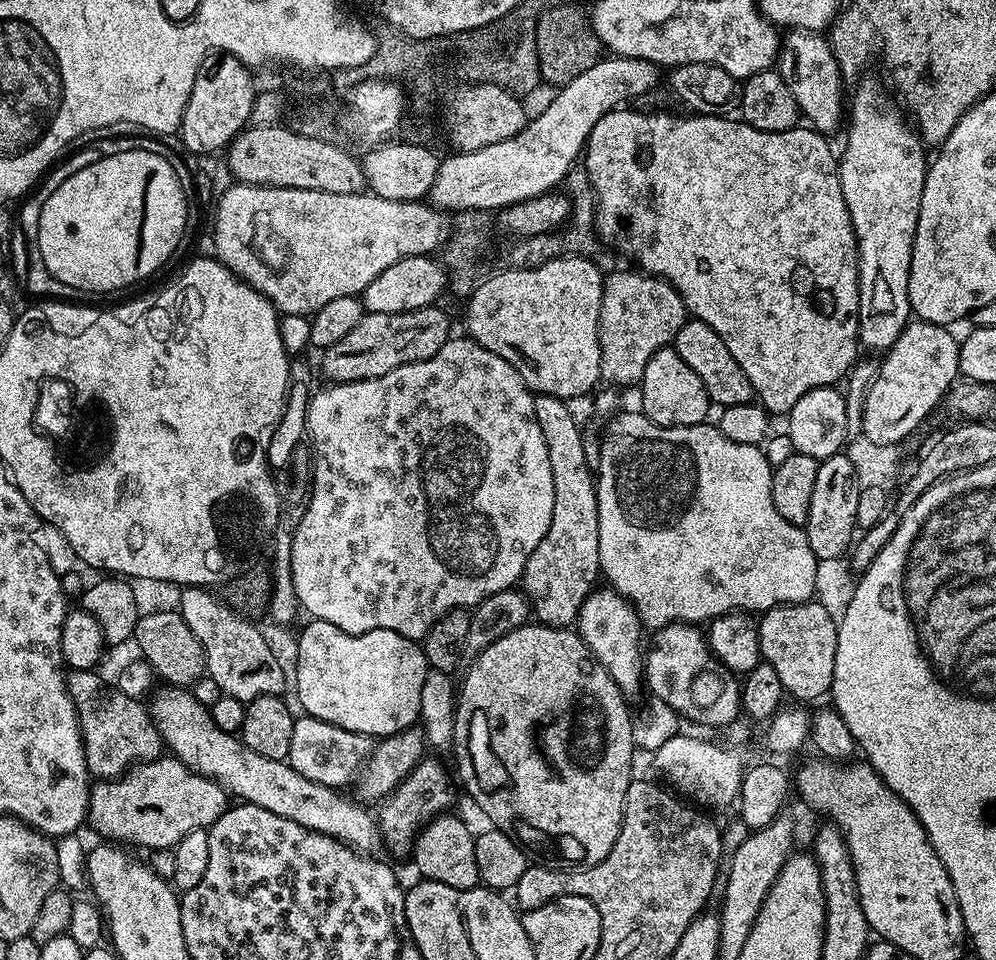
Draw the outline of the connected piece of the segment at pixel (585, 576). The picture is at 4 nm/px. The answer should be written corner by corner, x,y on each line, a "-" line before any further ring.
537,395
534,399
534,414
538,426
542,426
542,438
546,438
546,454
550,454
550,474
554,474
554,514
550,518
550,530
546,530
546,538
542,538
538,546
534,546
534,554
530,554
526,562
522,591
528,598
535,619
552,628
575,625
582,602
597,587
602,576
598,558
596,481
593,469
588,469
588,452
584,449
584,436
576,425
575,414
568,408
571,407
556,396

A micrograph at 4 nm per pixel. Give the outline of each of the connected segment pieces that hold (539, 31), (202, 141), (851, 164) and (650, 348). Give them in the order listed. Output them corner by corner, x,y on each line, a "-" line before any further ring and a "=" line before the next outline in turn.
558,5
546,9
540,16
536,25
532,28
532,42
537,46
539,58
539,68
542,74
542,80
548,84
554,84
556,88
563,87
574,78
582,74
583,71
594,66
602,56
602,45
600,40
594,34
591,23
587,15
579,9
579,5
=
224,54
219,58
221,60
205,59
196,69
192,89
180,119
178,137
192,152
227,149
244,131
251,118
251,108
258,93
257,86
252,85
253,73
237,56
=
861,79
860,85
856,88
856,98
851,99
850,102
850,124
852,120
852,129
848,132
848,145
844,148
844,160
839,161
838,167
840,169
840,185
842,186
842,198
846,198
846,206
850,210
850,218
854,226
854,234
856,235
856,255
860,258
860,338
859,343
864,344
873,353
880,354
885,350
892,348
894,342
902,334
902,330
910,322
910,313
912,307
910,306
910,298
908,297
908,283
910,282
910,262
912,261
912,251
914,250
914,234
918,226
918,210
922,202
922,186
924,179
928,173
929,161
924,160
924,151
926,145
920,138
919,132
910,123
909,117
902,111
901,105
897,103
891,95
880,92
880,84
876,80
=
609,271
604,277
598,326
600,375
612,386
639,385
646,362
650,362
658,350
669,347
675,341
678,330
682,330
690,316
672,283
662,276
635,271

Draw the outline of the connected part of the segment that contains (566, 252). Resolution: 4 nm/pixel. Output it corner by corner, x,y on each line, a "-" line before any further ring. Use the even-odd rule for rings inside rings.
573,167
566,177
566,195
570,201
570,215
566,223
555,232
542,232
537,236
525,236
515,241
511,263
517,268
537,268
559,256
581,256
607,269
608,256
596,230
596,195
583,167
-
604,247
604,248
603,248

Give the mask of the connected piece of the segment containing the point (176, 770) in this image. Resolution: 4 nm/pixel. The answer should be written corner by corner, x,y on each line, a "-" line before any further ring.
161,754
154,760
146,760
129,767
119,778
104,778
91,785
88,794
87,823
92,823
94,831
100,838
112,842
129,840
132,844
141,844
145,850
154,848
175,848
176,843
190,830
211,827
211,824
225,812
228,807
228,795
215,780
208,779
194,770
190,770
171,754

